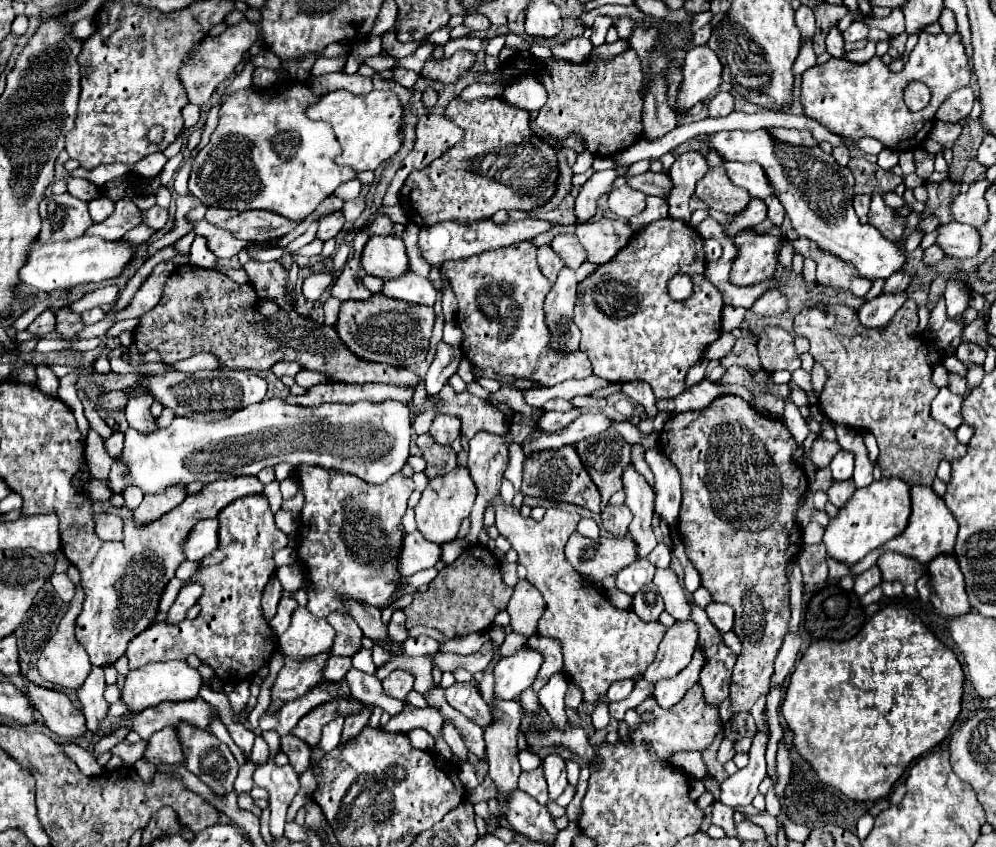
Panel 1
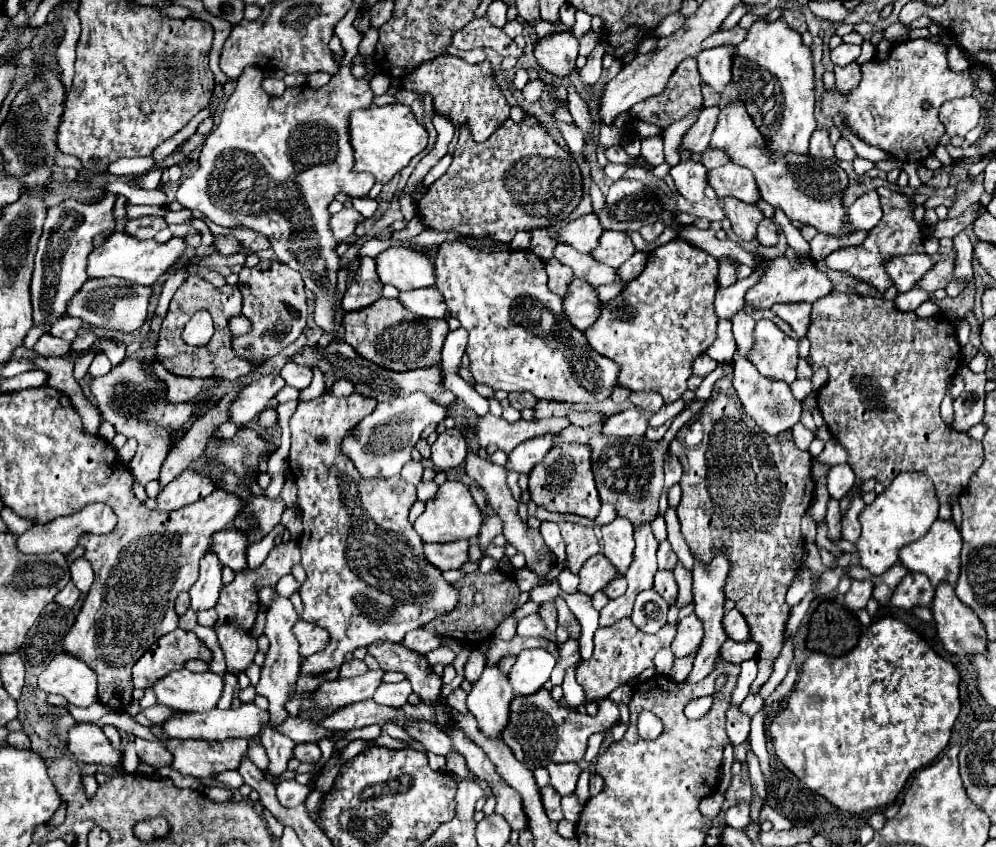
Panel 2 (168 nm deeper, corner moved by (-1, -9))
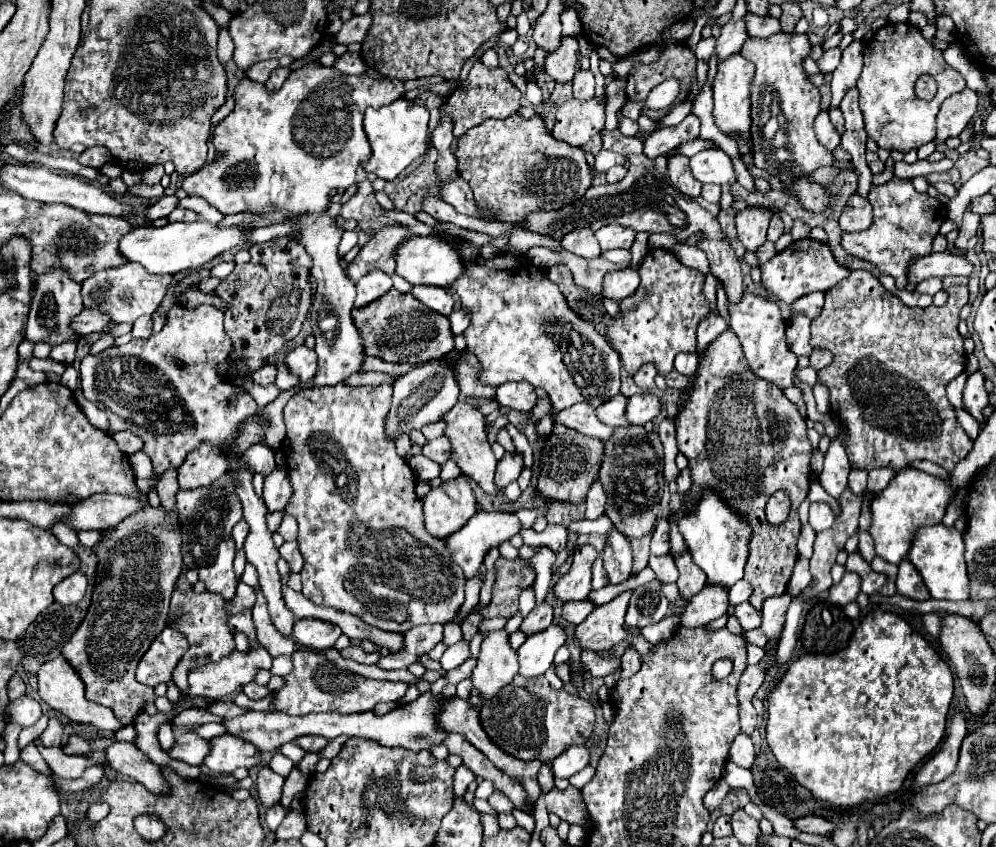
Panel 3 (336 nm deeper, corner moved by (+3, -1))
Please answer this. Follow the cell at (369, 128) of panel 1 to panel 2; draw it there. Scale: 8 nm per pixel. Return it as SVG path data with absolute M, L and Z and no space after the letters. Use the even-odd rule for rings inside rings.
M384 105L354 111L350 117L350 139L354 147L354 171L364 171L376 177L378 183L388 183L428 145L428 131L420 125L408 105Z

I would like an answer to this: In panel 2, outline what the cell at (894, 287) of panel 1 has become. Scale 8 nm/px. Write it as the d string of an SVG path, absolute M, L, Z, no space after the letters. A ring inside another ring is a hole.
M942 259L942 261L938 261L936 267L930 269L930 271L924 275L924 279L918 283L918 287L924 289L924 291L944 289L944 287L952 281L954 265L956 265L954 259Z

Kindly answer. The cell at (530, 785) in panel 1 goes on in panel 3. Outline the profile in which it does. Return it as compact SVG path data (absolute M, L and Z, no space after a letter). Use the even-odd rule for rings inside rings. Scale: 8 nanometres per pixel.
M568 787L564 791L558 791L558 789L548 791L546 793L546 809L548 809L548 813L554 813L568 823L584 825L588 819L586 811L584 811L582 793L574 787Z

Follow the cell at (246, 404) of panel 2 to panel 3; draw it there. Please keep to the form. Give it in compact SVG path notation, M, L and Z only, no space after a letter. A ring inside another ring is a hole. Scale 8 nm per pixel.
M266 363L264 367L260 367L258 371L254 371L252 375L252 381L256 385L270 385L276 381L276 367L272 363Z

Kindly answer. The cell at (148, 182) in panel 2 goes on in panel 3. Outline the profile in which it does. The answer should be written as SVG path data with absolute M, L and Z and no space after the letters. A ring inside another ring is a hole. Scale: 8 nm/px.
M227 29L220 30L217 46L217 56L222 64L226 64L227 60L232 59L234 43L229 36L230 34Z

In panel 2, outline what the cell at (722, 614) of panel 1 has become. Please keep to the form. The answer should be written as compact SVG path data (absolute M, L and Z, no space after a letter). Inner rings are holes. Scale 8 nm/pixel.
M732 609L724 615L724 629L728 633L730 639L734 641L748 641L750 639L750 631L748 631L748 623L746 619L740 615L740 611Z

